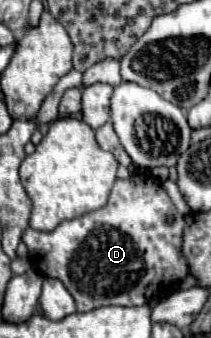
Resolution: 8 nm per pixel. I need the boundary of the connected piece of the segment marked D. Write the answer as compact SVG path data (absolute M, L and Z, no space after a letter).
M132 175L114 183L110 199L102 209L62 221L50 233L26 229L22 241L30 251L30 263L46 277L60 279L74 295L78 311L92 311L102 305L144 305L150 301L150 291L154 297L160 289L182 281L190 273L188 259L182 255L182 231L184 217L178 215L162 183L150 175Z

